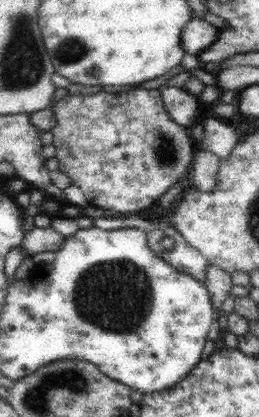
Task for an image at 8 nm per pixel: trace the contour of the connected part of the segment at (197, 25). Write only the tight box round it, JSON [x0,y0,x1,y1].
[180,19,218,57]

